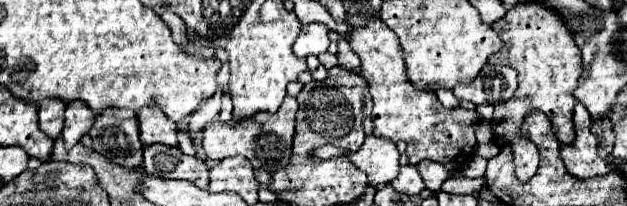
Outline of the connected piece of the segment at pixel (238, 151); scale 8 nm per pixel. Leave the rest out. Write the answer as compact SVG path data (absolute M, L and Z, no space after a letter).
M287 95L283 105L279 107L277 113L267 113L259 111L253 117L241 119L241 121L213 121L203 129L203 151L207 153L209 159L225 159L233 155L243 155L251 161L255 169L265 169L265 171L275 171L287 165L291 157L291 143L293 143L293 133L295 133L295 113L297 113L297 101L295 97Z

